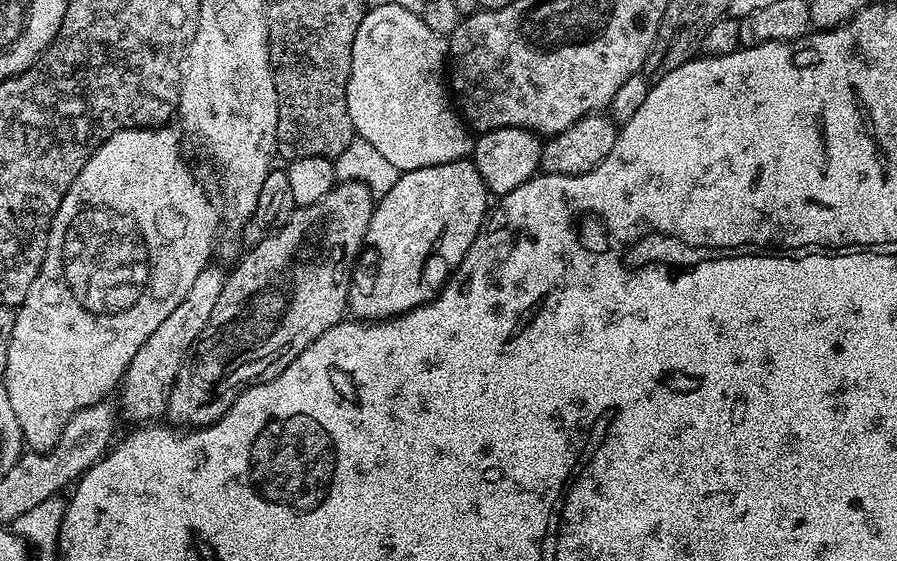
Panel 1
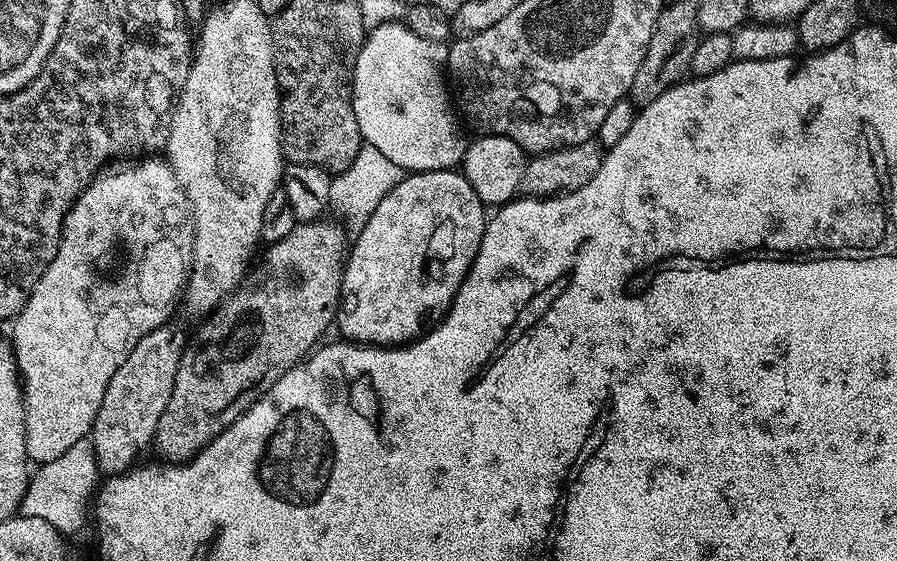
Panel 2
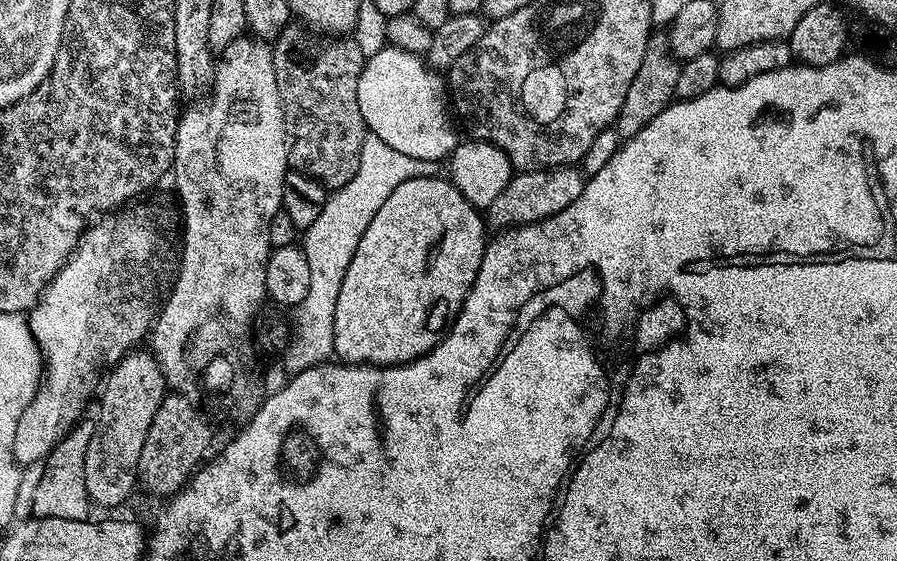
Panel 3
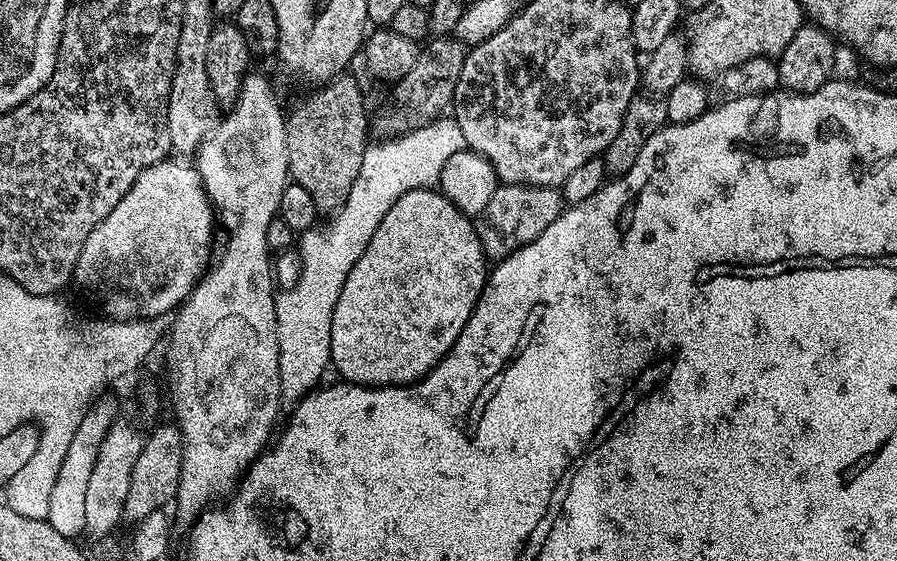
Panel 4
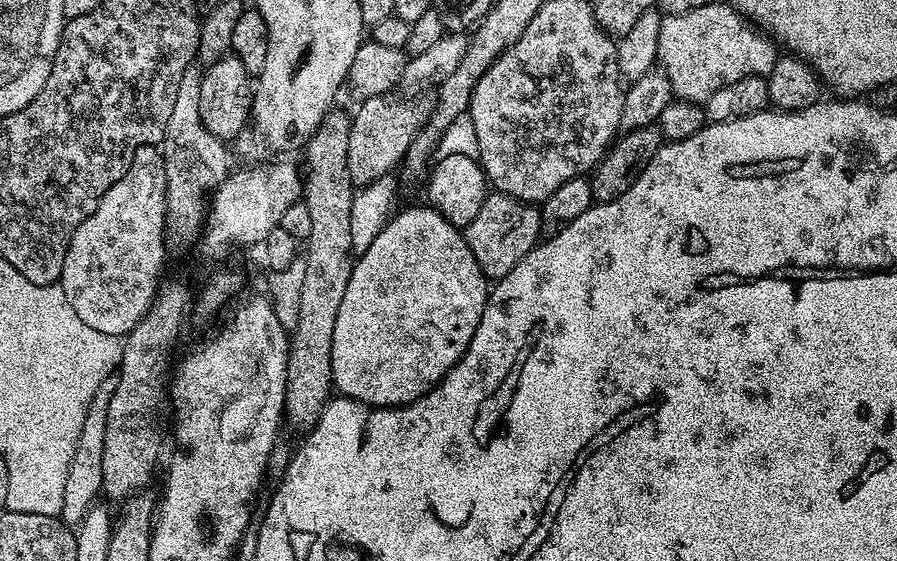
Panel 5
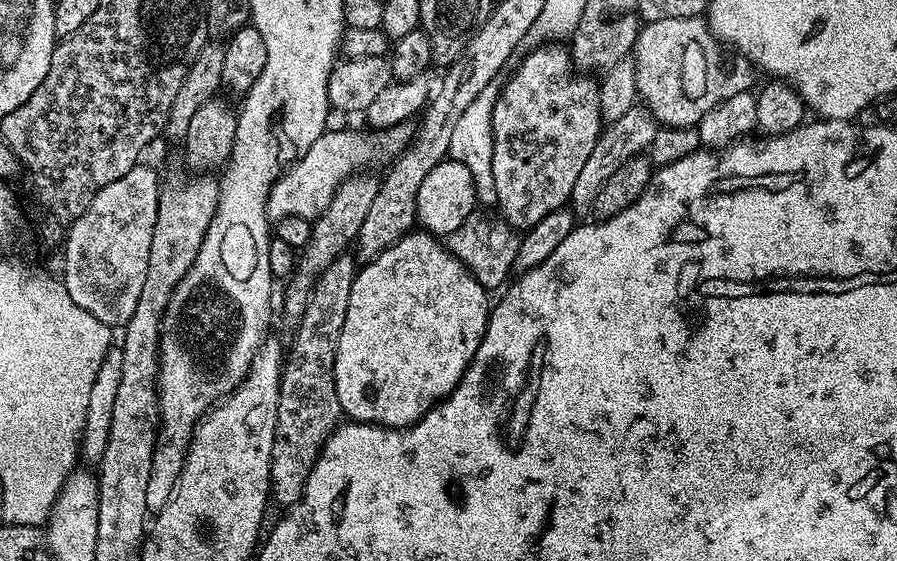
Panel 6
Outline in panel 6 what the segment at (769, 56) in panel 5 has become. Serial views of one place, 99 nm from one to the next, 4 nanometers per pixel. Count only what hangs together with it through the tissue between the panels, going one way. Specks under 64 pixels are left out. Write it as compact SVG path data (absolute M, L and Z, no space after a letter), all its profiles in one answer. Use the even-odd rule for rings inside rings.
M704 16L662 18L641 27L630 59L636 67L637 97L652 113L657 125L695 128L719 100L753 91L757 69L743 58L736 58L729 68L724 68L723 51Z

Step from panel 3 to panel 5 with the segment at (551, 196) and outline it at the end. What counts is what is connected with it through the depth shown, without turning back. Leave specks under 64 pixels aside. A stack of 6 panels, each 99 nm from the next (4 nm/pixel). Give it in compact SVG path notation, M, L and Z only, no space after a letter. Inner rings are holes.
M495 190L489 191L488 196L482 202L482 210L478 210L478 215L474 222L470 222L468 227L463 229L466 242L470 246L470 254L478 258L478 266L488 277L489 281L495 282L501 280L532 248L535 248L542 236L542 221L540 218L540 208L535 204L523 204L520 200L515 200L513 196L508 196L505 192Z

